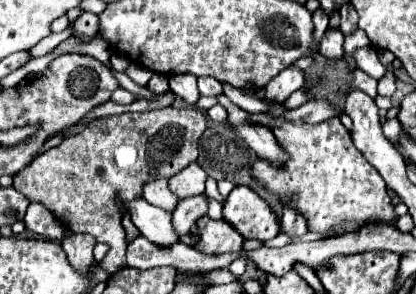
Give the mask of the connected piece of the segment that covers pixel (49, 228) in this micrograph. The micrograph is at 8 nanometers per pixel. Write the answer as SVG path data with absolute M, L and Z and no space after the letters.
M31 201L24 217L25 225L35 233L43 233L49 235L53 239L61 239L63 237L63 227L59 223L59 219L41 203Z

